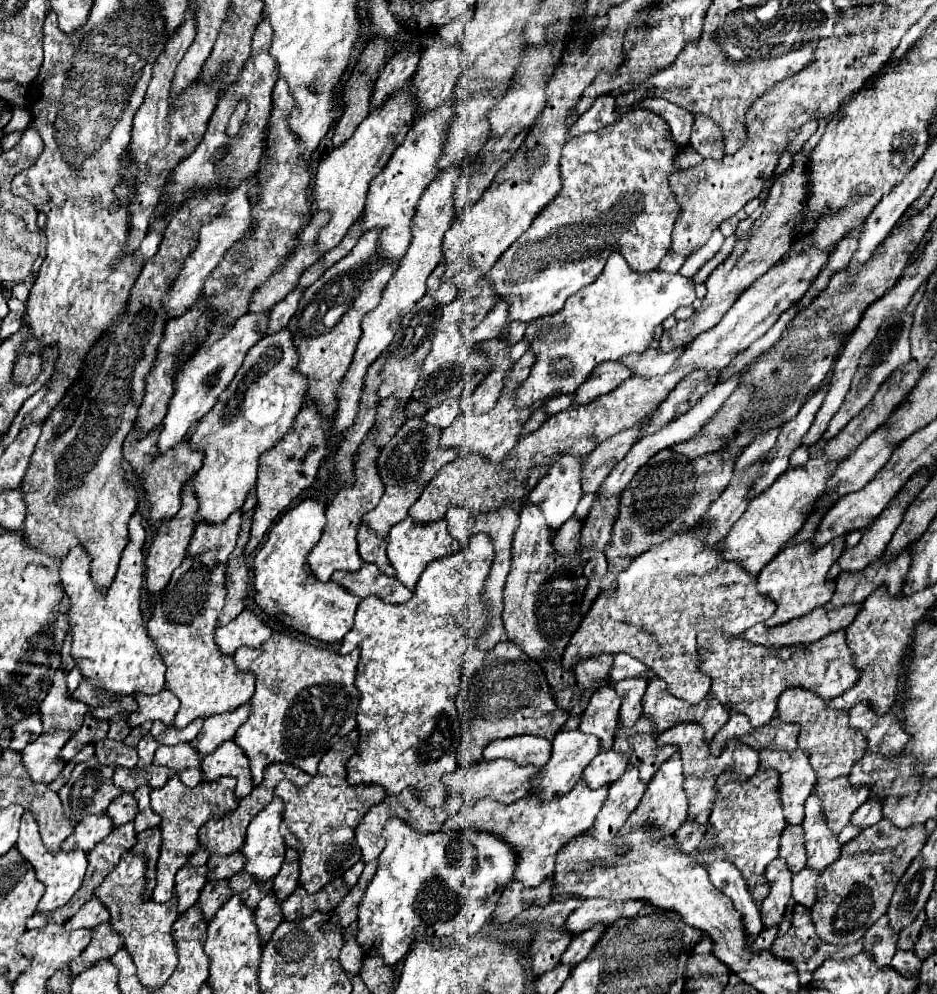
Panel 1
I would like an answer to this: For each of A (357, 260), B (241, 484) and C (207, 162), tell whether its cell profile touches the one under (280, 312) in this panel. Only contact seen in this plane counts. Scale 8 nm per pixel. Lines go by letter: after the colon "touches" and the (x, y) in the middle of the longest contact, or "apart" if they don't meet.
A: touches (297, 309)
B: touches (277, 331)
C: apart

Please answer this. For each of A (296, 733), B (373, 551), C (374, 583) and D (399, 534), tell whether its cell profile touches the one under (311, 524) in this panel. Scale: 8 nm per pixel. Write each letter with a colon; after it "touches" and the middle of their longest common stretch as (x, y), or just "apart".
A: touches (291, 630)
B: apart
C: touches (347, 589)
D: apart

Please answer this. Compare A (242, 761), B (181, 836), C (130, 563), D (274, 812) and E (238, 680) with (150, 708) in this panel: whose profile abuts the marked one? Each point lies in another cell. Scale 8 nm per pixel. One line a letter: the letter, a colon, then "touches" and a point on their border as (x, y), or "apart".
A: apart
B: apart
C: touches (151, 693)
D: apart
E: touches (177, 698)

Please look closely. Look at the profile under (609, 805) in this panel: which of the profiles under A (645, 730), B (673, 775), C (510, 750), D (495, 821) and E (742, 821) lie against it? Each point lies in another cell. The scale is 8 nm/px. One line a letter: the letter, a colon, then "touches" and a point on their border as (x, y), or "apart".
A: touches (638, 772)
B: touches (635, 808)
C: apart
D: touches (601, 805)
E: apart

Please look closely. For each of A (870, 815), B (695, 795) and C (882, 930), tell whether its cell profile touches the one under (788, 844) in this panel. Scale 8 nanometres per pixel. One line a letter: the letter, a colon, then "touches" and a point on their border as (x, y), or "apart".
A: apart
B: apart
C: apart

